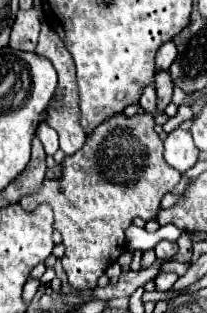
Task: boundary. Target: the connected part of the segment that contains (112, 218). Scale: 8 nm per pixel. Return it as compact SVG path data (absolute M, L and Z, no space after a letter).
M148 112L136 114L134 118L126 118L124 114L118 114L116 118L110 118L110 120L106 120L104 124L100 124L100 126L94 130L94 134L86 138L86 144L82 146L82 150L78 150L76 154L66 156L66 158L62 160L62 176L60 176L60 178L44 178L44 182L42 182L42 186L40 186L38 192L34 192L34 194L30 194L30 196L22 196L20 206L26 208L26 210L34 210L38 204L48 204L48 206L52 206L52 210L54 210L54 230L58 230L58 232L62 234L62 244L66 246L66 252L64 252L64 258L62 258L62 266L64 266L64 270L66 270L68 284L70 284L74 290L84 292L84 290L92 290L92 288L98 284L98 278L108 270L108 266L114 264L122 252L126 252L126 238L124 238L124 232L126 232L126 228L132 224L132 220L134 220L136 216L146 218L146 220L156 218L156 214L158 214L158 210L160 210L160 200L162 200L162 196L168 194L168 192L172 192L172 190L176 188L176 184L180 182L182 174L180 174L178 170L174 170L172 166L166 164L162 152L164 152L162 140L160 140L158 134L154 132L154 116L148 116Z

